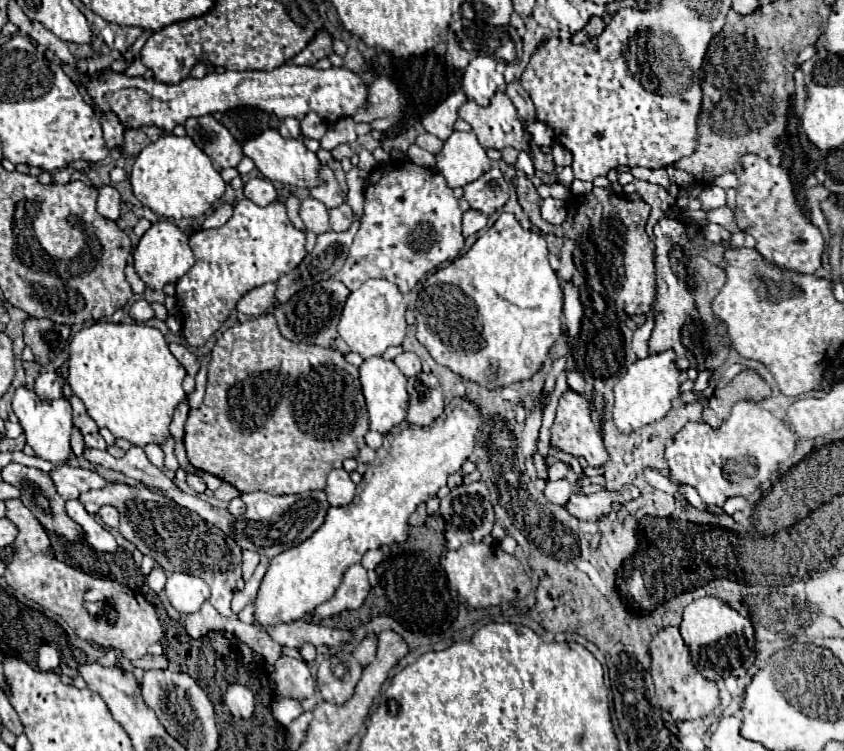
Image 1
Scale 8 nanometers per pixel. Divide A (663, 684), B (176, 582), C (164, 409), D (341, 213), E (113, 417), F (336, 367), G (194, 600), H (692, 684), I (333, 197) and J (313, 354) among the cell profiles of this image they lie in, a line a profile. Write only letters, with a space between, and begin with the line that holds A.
A H
B G
C E
D
F J
I

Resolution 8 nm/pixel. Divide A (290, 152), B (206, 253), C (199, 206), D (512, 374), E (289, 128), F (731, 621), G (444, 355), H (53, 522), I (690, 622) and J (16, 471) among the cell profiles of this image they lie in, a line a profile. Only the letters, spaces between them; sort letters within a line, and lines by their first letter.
A
B
C
D G
E
F I
H J

